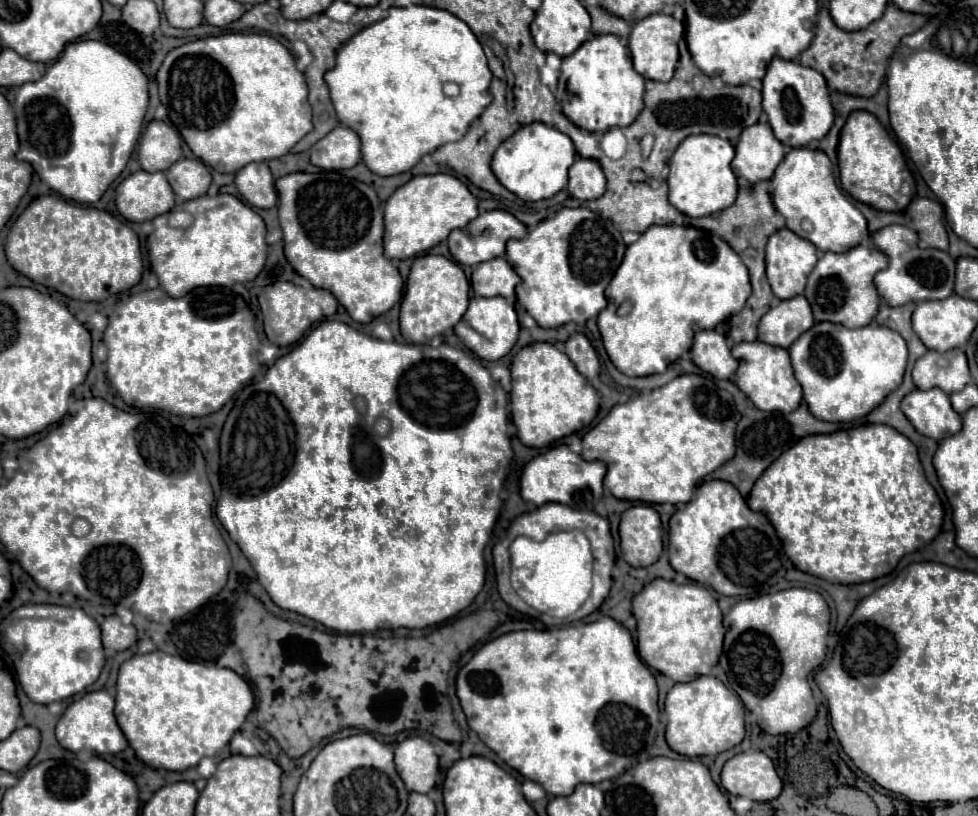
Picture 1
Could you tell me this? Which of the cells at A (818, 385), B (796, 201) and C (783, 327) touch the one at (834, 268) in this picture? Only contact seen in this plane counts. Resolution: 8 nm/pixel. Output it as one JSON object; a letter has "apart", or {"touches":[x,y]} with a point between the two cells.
{"A":{"touches":[843,324]},"B":{"touches":[843,252]},"C":{"touches":[810,307]}}

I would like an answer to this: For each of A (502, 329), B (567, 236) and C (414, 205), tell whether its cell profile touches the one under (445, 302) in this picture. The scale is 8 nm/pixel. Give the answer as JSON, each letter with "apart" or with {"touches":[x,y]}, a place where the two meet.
{"A":{"touches":[463,314]},"B":"apart","C":{"touches":[420,254]}}

